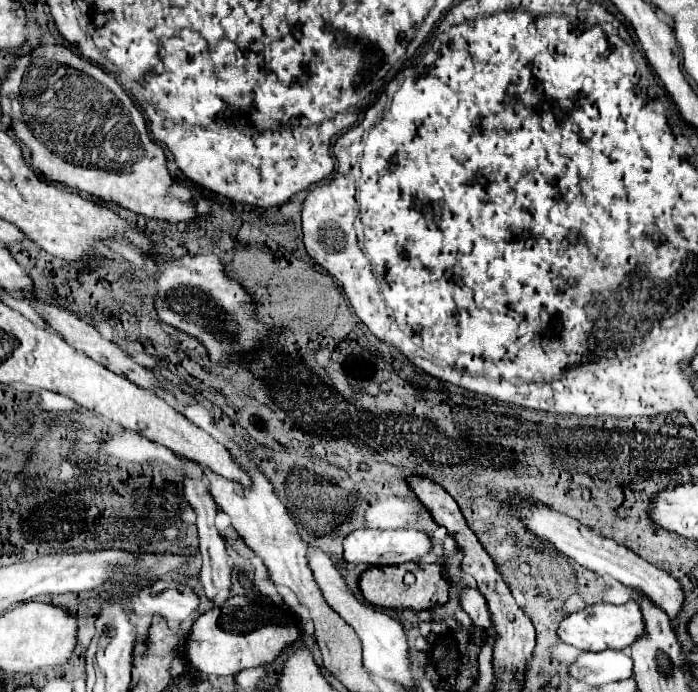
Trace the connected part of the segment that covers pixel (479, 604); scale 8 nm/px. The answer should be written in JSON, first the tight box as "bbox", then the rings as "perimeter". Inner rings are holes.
{"bbox":[459,585,493,637],"perimeter":[[[465,585],[459,593],[459,603],[461,603],[463,611],[471,617],[471,621],[477,627],[483,627],[493,637],[493,627],[491,627],[491,619],[489,619],[489,611],[487,611],[487,603],[485,603],[483,595],[477,589]]]}

